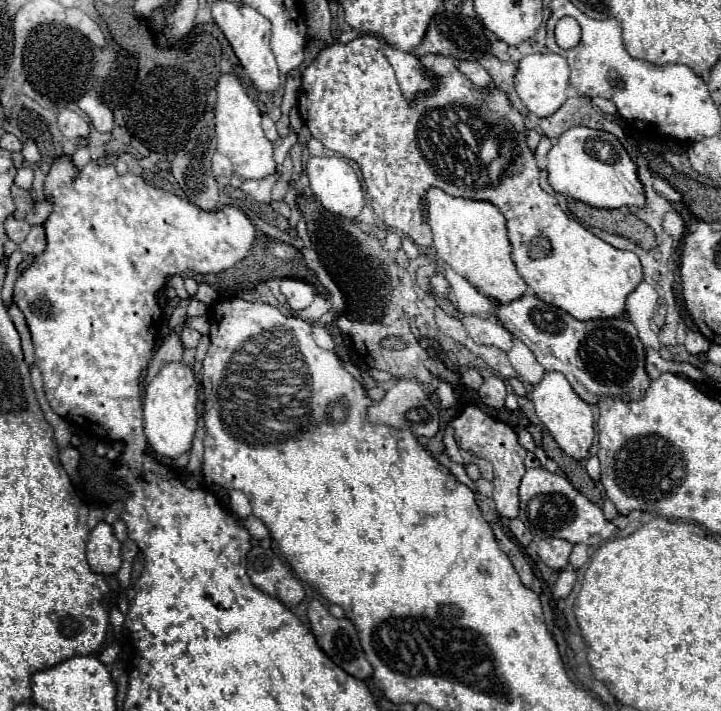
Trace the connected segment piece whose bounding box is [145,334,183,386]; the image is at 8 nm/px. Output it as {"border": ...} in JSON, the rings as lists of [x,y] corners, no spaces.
{"border":[[[169,334],[169,338],[161,344],[161,348],[155,352],[153,360],[149,362],[149,368],[147,368],[147,374],[145,374],[145,386],[149,384],[149,380],[153,380],[159,374],[159,368],[163,368],[169,362],[181,360],[181,356],[183,356],[181,340],[175,334]]]}

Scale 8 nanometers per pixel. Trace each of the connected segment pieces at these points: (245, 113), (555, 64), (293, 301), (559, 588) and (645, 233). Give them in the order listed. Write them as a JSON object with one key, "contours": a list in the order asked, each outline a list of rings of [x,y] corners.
{"contours":[[[[223,74],[217,80],[215,134],[217,134],[217,150],[233,162],[233,170],[239,178],[261,180],[277,172],[277,166],[273,160],[273,142],[265,138],[261,128],[261,112],[233,74]]],[[[553,52],[529,54],[519,62],[519,70],[515,74],[515,90],[523,100],[523,104],[539,118],[547,118],[555,114],[565,104],[567,86],[569,86],[569,64],[563,56]]],[[[283,278],[281,280],[281,292],[287,296],[289,306],[293,310],[303,310],[307,308],[313,298],[315,298],[315,290],[309,282],[303,280],[295,280],[295,278]]],[[[567,564],[567,566],[561,570],[561,574],[559,574],[557,582],[555,582],[553,596],[555,596],[555,598],[567,598],[567,594],[571,592],[575,580],[577,580],[577,570],[575,570],[571,564]]],[[[569,198],[567,208],[585,226],[593,226],[593,228],[623,236],[645,250],[655,248],[655,246],[651,246],[651,228],[647,224],[643,224],[629,210],[599,210],[599,208],[591,208],[583,202],[577,202],[573,198]]]]}

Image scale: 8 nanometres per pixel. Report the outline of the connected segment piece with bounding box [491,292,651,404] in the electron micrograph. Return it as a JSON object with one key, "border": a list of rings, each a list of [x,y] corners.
{"border":[[[531,292],[509,304],[499,304],[497,300],[491,300],[491,304],[503,326],[535,354],[537,362],[545,370],[561,372],[587,404],[597,404],[601,396],[619,396],[625,402],[643,398],[651,382],[643,368],[645,346],[629,320],[601,318],[581,322],[561,308],[545,304]]]}

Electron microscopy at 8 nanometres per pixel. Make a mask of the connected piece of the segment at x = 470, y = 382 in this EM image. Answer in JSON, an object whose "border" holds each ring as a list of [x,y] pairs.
{"border":[[[467,368],[467,370],[461,374],[461,382],[463,382],[465,388],[477,390],[477,388],[481,386],[481,382],[483,382],[483,376],[481,376],[479,370],[475,370],[475,368]]]}

